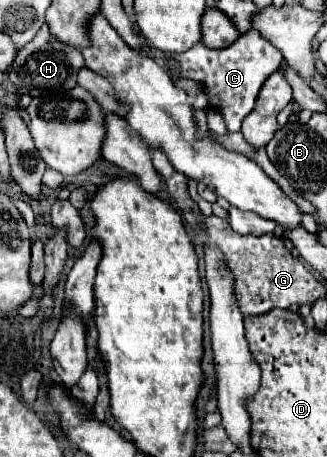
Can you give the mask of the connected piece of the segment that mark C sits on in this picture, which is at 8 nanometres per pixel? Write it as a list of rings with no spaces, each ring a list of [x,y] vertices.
[[[248,30],[232,46],[222,50],[196,44],[194,48],[190,48],[190,52],[166,54],[166,58],[174,58],[180,64],[182,78],[192,78],[206,86],[204,90],[210,96],[210,106],[224,116],[228,132],[240,130],[242,120],[254,110],[262,84],[270,74],[280,70],[284,60],[282,52],[278,52],[278,48],[274,48],[266,38],[262,38],[258,30]]]

